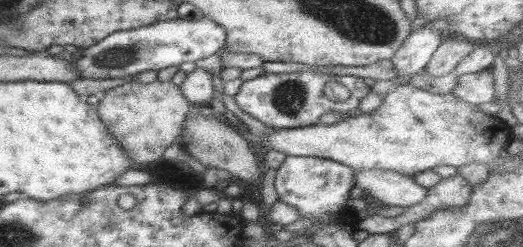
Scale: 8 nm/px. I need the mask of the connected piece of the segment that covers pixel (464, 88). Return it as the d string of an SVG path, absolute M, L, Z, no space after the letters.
M483 69L475 73L457 75L456 78L450 93L457 101L461 99L463 103L479 106L494 100L491 70Z

